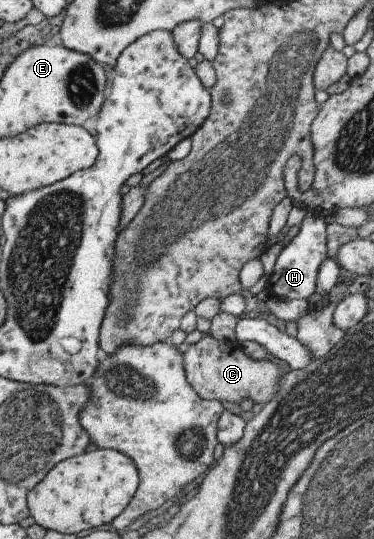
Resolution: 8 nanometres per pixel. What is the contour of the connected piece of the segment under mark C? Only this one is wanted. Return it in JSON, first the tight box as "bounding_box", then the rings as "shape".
{"bounding_box":[184,335,284,404],"shape":[[[209,335],[201,337],[197,343],[189,345],[184,353],[186,377],[203,400],[222,400],[239,403],[240,399],[248,397],[253,403],[262,404],[271,398],[278,388],[278,381],[284,374],[277,363],[254,361],[246,357],[237,344],[221,345]]]}

